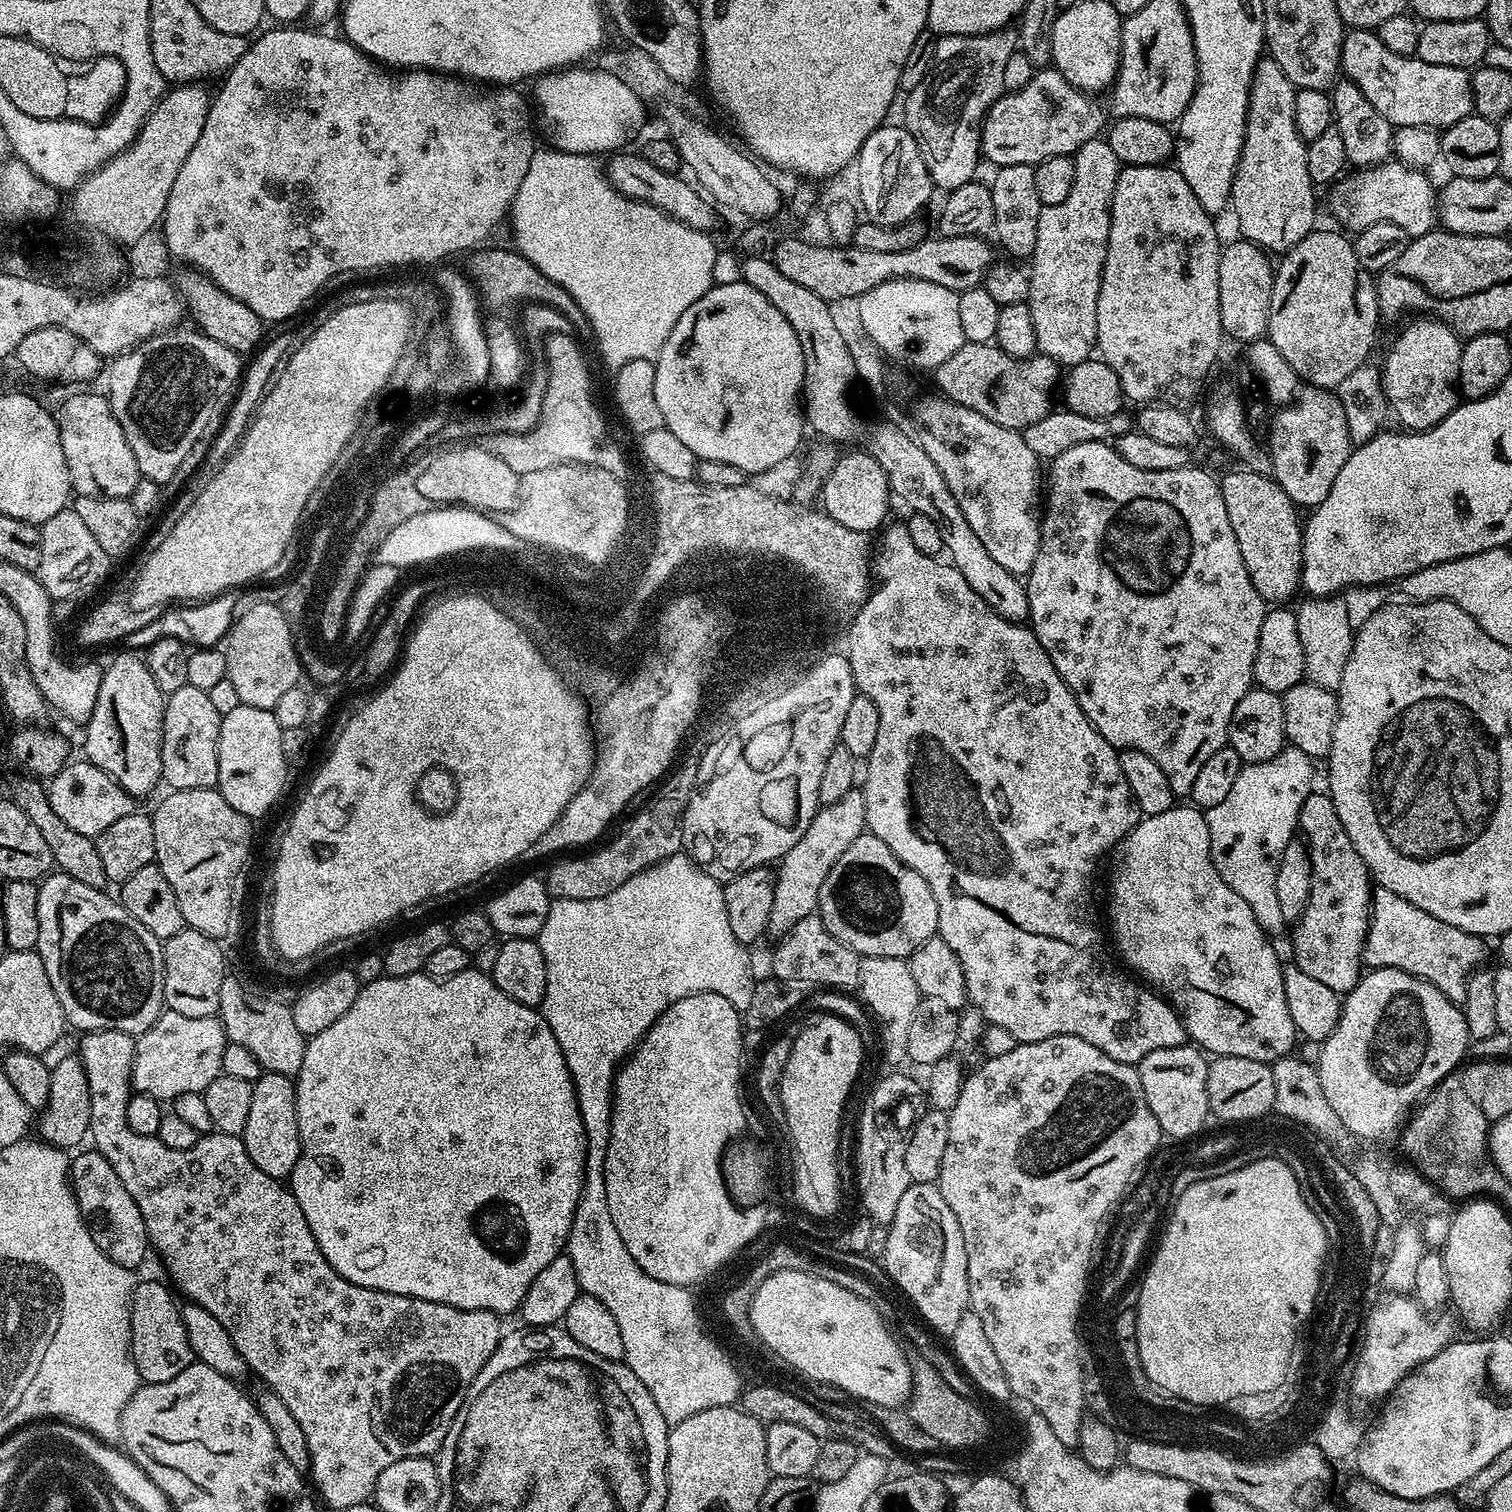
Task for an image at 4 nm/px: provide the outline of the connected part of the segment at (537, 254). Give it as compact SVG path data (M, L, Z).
M537 150L534 158L530 158L526 178L522 178L522 186L518 186L518 194L512 199L510 221L512 220L512 236L516 239L514 241L516 251L521 252L534 266L538 266L538 270L542 270L542 274L546 274L546 278L558 282L558 286L565 288L574 298L574 302L578 302L578 306L582 306L588 319L588 328L596 335L596 344L600 347L605 362L612 364L613 369L618 369L626 362L635 360L655 361L666 338L670 338L670 330L674 330L678 318L682 318L682 314L686 314L686 310L690 310L690 306L694 306L694 302L698 302L698 298L702 298L702 294L706 294L714 287L712 275L714 274L714 258L718 251L717 245L712 245L711 235L708 232L696 232L690 225L676 220L673 216L667 216L662 210L658 210L646 202L626 198L621 192L614 190L614 186L608 181L601 161L599 164L596 161L599 159L595 155L575 156L569 152L547 151Z

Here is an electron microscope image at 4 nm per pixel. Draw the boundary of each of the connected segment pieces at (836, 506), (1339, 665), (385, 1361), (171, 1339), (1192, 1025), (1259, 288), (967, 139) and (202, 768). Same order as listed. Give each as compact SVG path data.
M863 450L848 451L852 452L846 453L845 456L843 453L837 459L823 482L822 508L830 518L834 518L834 522L842 522L842 526L850 526L850 530L872 534L875 533L876 527L879 529L889 519L887 518L888 500L890 501L888 479L882 466L878 466L878 462L870 453Z
M1339 595L1313 596L1304 598L1300 608L1295 609L1298 624L1298 639L1302 642L1304 655L1304 675L1307 683L1323 688L1339 689L1342 682L1342 670L1350 658L1354 630L1350 626L1350 617L1346 614L1346 602Z
M98 1030L86 1032L79 1037L80 1049L78 1055L84 1063L86 1070L86 1082L90 1082L90 1140L93 1140L95 1151L102 1154L114 1166L122 1186L126 1186L130 1198L138 1202L138 1210L142 1210L142 1222L146 1222L149 1245L158 1255L164 1259L168 1272L172 1275L171 1283L177 1289L188 1295L191 1303L202 1306L202 1310L210 1310L222 1326L226 1326L226 1334L242 1354L242 1358L248 1363L248 1372L251 1375L261 1376L263 1387L269 1388L282 1402L286 1402L290 1414L294 1414L298 1426L302 1426L302 1434L306 1434L306 1446L310 1450L310 1477L316 1483L315 1495L325 1505L332 1508L347 1510L350 1506L367 1504L373 1499L378 1476L386 1466L398 1462L402 1458L411 1456L435 1457L444 1445L446 1434L463 1406L466 1394L478 1378L482 1366L494 1354L494 1350L500 1344L502 1329L500 1329L501 1317L490 1310L470 1310L463 1312L461 1308L446 1306L438 1302L426 1302L422 1298L403 1296L402 1294L390 1294L373 1288L363 1288L346 1278L342 1278L326 1262L310 1226L306 1222L306 1214L302 1214L302 1206L294 1198L294 1194L281 1181L274 1179L270 1174L262 1174L254 1162L250 1162L250 1154L246 1154L246 1146L239 1136L231 1136L225 1132L215 1130L201 1135L197 1144L190 1146L190 1150L170 1150L166 1142L162 1142L157 1136L143 1136L134 1134L126 1122L126 1106L128 1100L134 1095L132 1087L132 1063L136 1053L137 1037L126 1034L122 1030Z
M141 1279L132 1295L132 1357L140 1379L145 1384L170 1382L170 1378L182 1374L182 1370L186 1370L186 1366L194 1362L190 1338L186 1338L186 1326L182 1322L181 1305L176 1304L175 1298L172 1297L173 1289L165 1284L160 1280Z
M1174 806L1170 810L1162 810L1162 814L1144 816L1116 845L1114 855L1111 857L1111 860L1113 859L1112 893L1108 896L1108 916L1112 919L1112 936L1116 939L1116 948L1120 951L1121 958L1129 964L1127 967L1141 981L1151 985L1179 1012L1180 1019L1184 1022L1184 1029L1188 1031L1188 1040L1193 1045L1199 1046L1213 1057L1241 1056L1242 1058L1254 1058L1263 1064L1281 1060L1295 1049L1292 1047L1295 1046L1296 1040L1298 1041L1294 1018L1290 1018L1290 1010L1286 1006L1286 990L1282 990L1282 974L1284 973L1282 960L1276 957L1276 952L1272 949L1273 941L1264 933L1262 926L1254 922L1254 914L1250 911L1250 906L1246 906L1246 901L1238 898L1238 894L1234 894L1234 890L1230 890L1230 886L1222 882L1222 874L1218 874L1210 854L1210 830L1207 815L1195 806L1187 807Z
M1236 238L1233 244L1223 245L1218 262L1218 306L1221 307L1221 330L1229 341L1232 339L1251 342L1267 337L1270 294L1274 286L1274 264L1268 260L1271 260L1269 253L1243 238Z
M1009 26L999 32L987 32L986 34L978 34L977 36L941 36L936 42L936 57L932 63L932 71L926 74L926 78L922 82L918 82L918 86L914 86L912 92L907 93L904 99L904 120L903 127L907 128L909 134L914 138L914 142L918 146L918 150L922 154L922 158L926 162L926 170L930 174L933 185L937 189L951 190L962 186L963 184L973 183L976 167L982 164L982 153L980 150L980 126L984 122L984 115L990 110L993 102L999 98L1005 91L1002 82L1002 73L1006 67L1006 62L1010 58L1012 52L1017 51L1017 29Z
M187 684L182 690L167 693L164 705L164 733L160 743L162 754L162 780L172 790L194 790L216 788L218 785L218 738L220 737L220 715L214 710L206 692Z

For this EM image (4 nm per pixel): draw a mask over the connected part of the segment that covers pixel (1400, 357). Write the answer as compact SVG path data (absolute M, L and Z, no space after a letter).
M1409 320L1412 321L1401 330L1400 337L1389 346L1384 356L1380 384L1384 387L1391 415L1397 416L1405 429L1426 432L1438 426L1438 422L1457 406L1462 340L1441 320Z

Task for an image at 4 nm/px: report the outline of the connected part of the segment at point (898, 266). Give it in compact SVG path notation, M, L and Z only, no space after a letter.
M939 234L933 236L933 240L923 238L912 248L894 250L893 253L878 253L875 250L860 249L853 246L831 246L832 248L827 248L824 244L809 245L809 241L802 238L799 244L784 244L784 248L780 248L780 256L776 256L773 263L784 271L786 278L798 282L798 286L806 286L810 290L814 290L823 300L829 302L837 302L836 300L855 301L862 294L872 290L874 286L880 286L882 282L901 280L902 278L918 278L924 282L938 282L938 286L946 286L946 290L962 293L968 288L977 287L988 275L988 269L992 267L994 257L992 257L993 245L991 243L988 245L987 239L979 236L942 236Z

